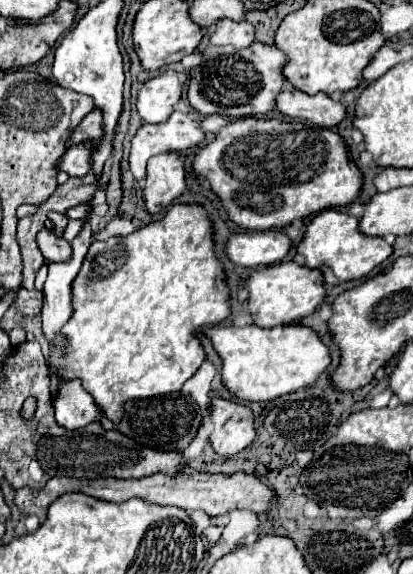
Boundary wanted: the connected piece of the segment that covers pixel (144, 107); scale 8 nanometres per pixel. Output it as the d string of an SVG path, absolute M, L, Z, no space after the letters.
M168 70L152 80L146 80L136 98L136 110L144 122L160 124L174 112L174 104L180 100L182 84L178 74Z

